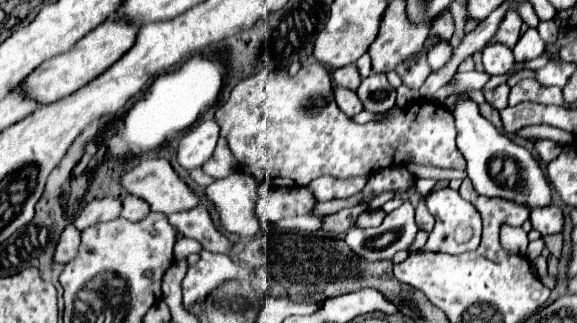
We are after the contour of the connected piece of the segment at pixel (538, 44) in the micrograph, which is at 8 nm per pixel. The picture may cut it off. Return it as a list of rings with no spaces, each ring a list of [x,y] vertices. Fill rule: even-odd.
[[[528,28],[524,32],[524,36],[518,40],[518,44],[514,46],[514,56],[516,56],[516,62],[526,62],[526,60],[532,60],[532,58],[538,58],[542,52],[544,52],[544,40],[540,38],[538,30],[534,28]]]

